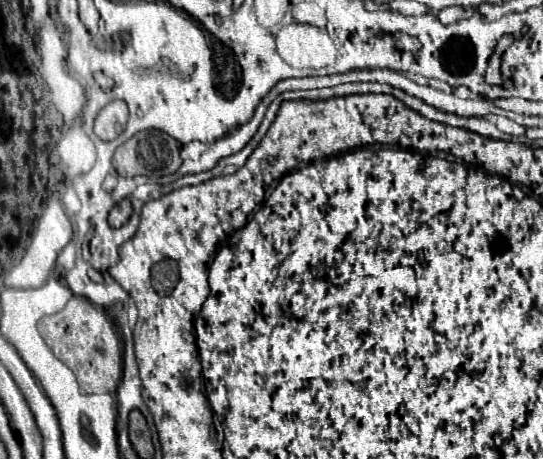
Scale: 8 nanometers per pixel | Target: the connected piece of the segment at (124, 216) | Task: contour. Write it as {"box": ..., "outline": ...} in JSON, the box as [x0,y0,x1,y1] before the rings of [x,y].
{"box":[108,199,132,227],"outline":[[[122,199],[120,203],[116,203],[114,209],[112,209],[110,215],[108,215],[108,223],[110,223],[110,227],[120,227],[120,225],[124,225],[124,223],[128,221],[130,213],[132,213],[130,199]]]}

